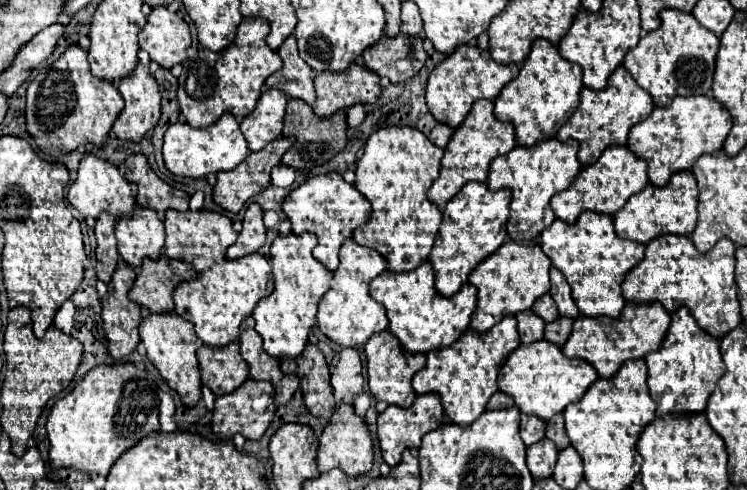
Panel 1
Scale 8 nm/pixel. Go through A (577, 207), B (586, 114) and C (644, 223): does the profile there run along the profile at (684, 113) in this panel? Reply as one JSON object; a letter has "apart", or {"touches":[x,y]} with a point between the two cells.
{"A":{"touches":[640,157]},"B":{"touches":[637,123]},"C":{"touches":[669,179]}}

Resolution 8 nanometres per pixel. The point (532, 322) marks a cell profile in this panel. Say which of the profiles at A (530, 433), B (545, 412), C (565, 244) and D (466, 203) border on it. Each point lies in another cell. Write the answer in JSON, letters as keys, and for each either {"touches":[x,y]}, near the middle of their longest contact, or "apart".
{"A":"apart","B":{"touches":[532,342]},"C":"apart","D":"apart"}

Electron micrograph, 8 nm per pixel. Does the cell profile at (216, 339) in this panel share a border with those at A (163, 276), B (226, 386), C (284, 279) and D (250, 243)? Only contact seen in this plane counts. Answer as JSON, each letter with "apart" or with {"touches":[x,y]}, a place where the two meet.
{"A":{"touches":[175,287]},"B":{"touches":[217,346]},"C":{"touches":[273,286]},"D":{"touches":[241,256]}}

